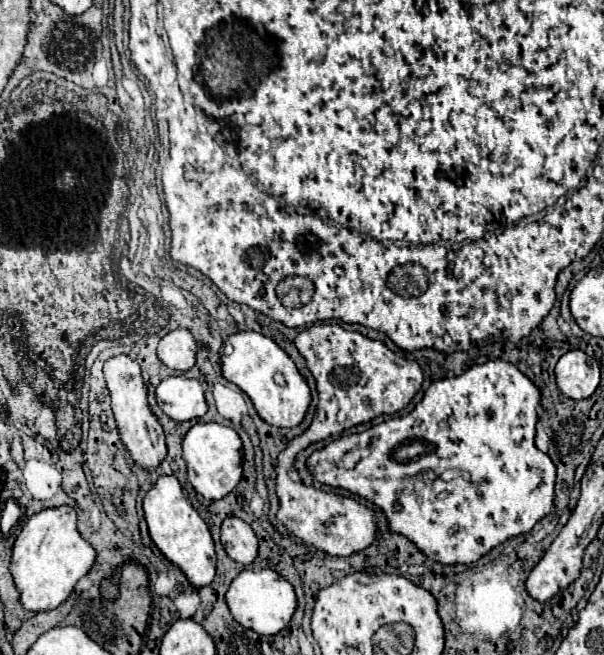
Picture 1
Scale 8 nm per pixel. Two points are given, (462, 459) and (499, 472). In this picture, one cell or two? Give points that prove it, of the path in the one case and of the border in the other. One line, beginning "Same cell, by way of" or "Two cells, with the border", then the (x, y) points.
Same cell, by way of (481, 464)

